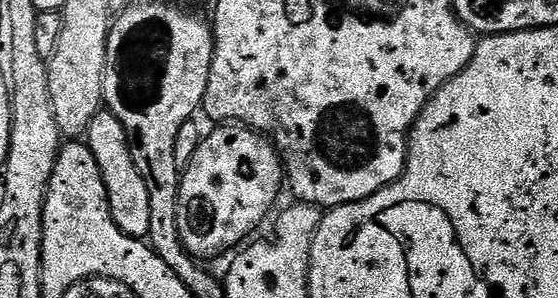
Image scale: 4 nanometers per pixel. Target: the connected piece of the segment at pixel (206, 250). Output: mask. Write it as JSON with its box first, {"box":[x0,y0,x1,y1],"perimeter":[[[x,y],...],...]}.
{"box":[174,126,284,258],"perimeter":[[[243,126],[213,128],[216,129],[197,146],[196,153],[189,158],[188,169],[185,172],[183,169],[176,186],[174,228],[179,243],[196,258],[216,256],[227,248],[235,249],[241,241],[251,237],[257,225],[269,215],[268,207],[275,202],[276,191],[282,188],[284,180],[282,161],[275,147],[261,133]]]}

